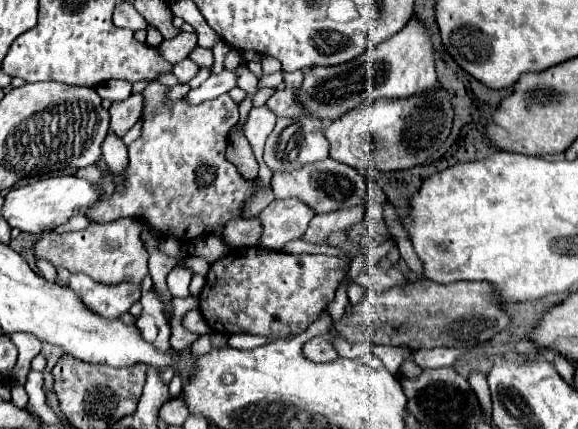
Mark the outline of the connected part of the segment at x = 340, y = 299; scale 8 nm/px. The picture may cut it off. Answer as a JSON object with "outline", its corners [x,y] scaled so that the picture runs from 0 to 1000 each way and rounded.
{"outline":[[[595,646],[580,683],[578,699],[564,716],[564,725],[576,748],[588,746],[597,718],[606,709],[600,690],[600,669],[600,650]]]}

